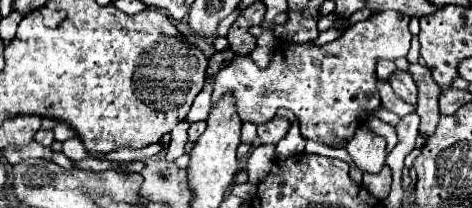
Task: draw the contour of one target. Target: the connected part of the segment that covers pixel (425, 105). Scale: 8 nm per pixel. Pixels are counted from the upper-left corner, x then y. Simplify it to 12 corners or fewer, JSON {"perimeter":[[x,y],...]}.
{"perimeter":[[412,63],[418,85],[420,133],[432,135],[440,111],[440,87],[426,67]]}

